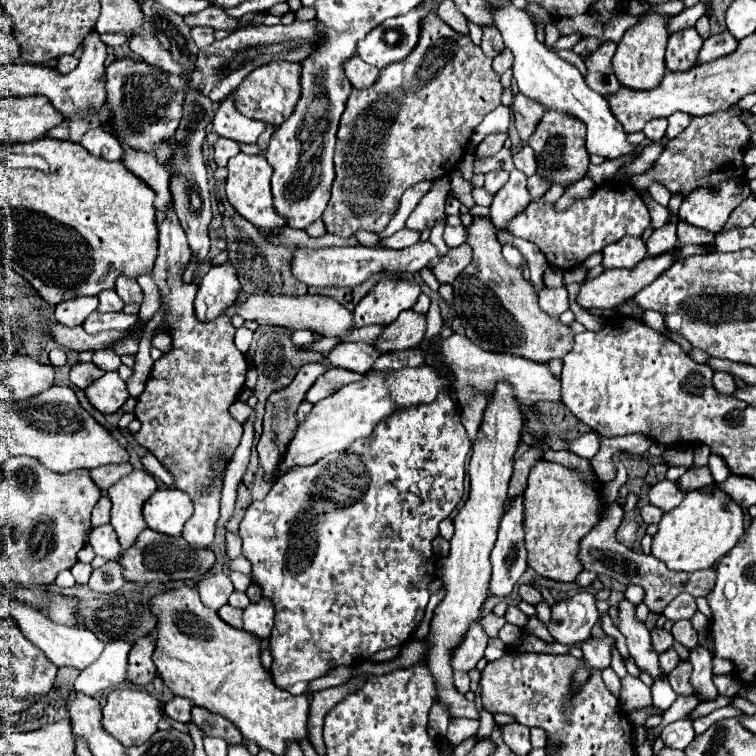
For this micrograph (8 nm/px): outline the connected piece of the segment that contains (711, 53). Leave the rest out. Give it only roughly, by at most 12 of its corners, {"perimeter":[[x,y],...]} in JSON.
{"perimeter":[[725,30],[709,36],[699,50],[697,64],[713,62],[737,48]]}

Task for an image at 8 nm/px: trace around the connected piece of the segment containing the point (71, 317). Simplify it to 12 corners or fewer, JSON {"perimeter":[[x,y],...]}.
{"perimeter":[[81,296],[57,304],[63,326],[81,326],[97,310],[97,298]]}

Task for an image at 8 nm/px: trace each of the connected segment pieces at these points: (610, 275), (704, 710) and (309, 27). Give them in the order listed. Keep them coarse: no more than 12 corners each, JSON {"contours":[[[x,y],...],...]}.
{"contours":[[[677,250],[583,282],[585,310],[611,310],[657,280]],[[717,696],[715,700],[700,702],[688,714],[687,719],[695,720],[712,711],[727,706],[731,698]],[[245,26],[199,50],[193,84],[213,102],[271,60],[299,62],[319,26]]]}

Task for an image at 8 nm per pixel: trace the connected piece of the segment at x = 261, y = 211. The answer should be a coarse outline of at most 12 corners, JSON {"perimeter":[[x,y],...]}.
{"perimeter":[[265,154],[227,164],[229,204],[261,232],[285,226]]}

